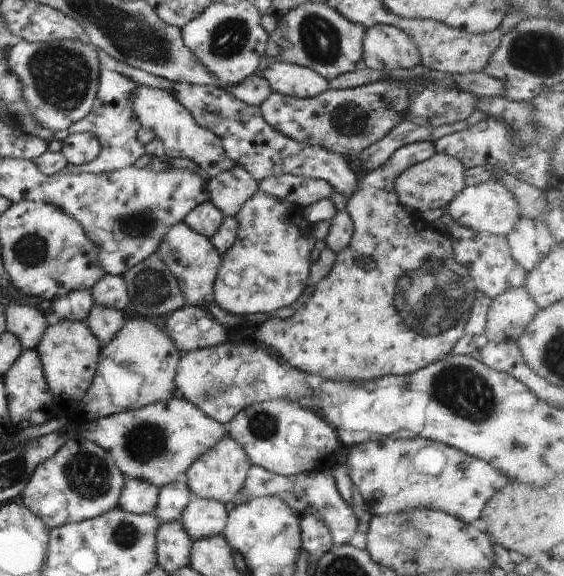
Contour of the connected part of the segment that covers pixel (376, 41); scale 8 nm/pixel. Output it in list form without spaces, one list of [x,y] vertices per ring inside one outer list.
[[[387,24],[374,25],[364,31],[362,58],[367,68],[380,72],[407,69],[420,63],[412,39]]]

